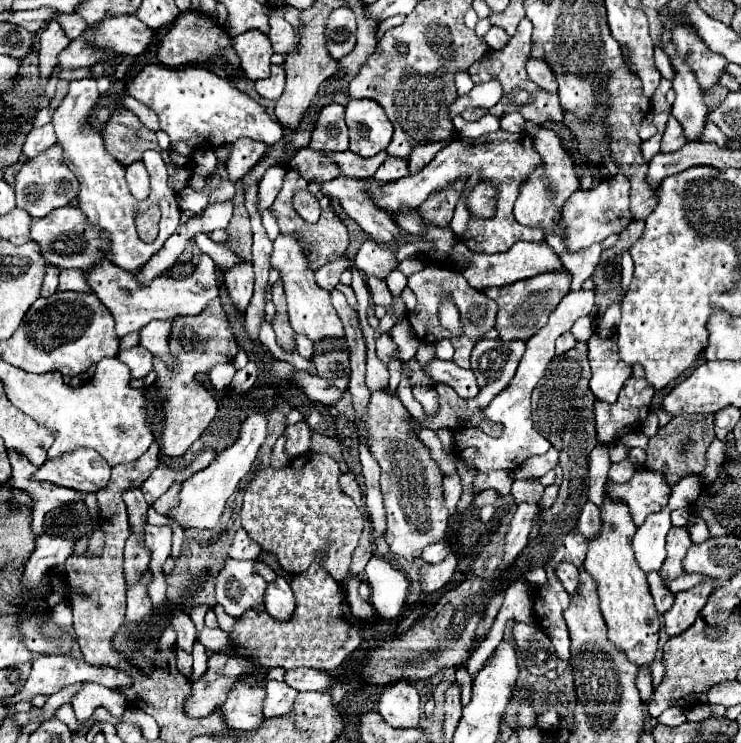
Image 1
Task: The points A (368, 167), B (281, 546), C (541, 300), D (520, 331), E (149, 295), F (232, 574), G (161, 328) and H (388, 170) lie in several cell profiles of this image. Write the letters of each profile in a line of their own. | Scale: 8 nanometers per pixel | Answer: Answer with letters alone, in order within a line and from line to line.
A
B
C D
E
F
G
H

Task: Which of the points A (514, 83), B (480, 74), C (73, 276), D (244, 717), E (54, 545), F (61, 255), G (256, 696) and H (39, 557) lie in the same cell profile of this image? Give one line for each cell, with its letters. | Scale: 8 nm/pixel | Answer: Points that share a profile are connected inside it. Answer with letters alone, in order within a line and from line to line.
A B
C
D G
E H
F

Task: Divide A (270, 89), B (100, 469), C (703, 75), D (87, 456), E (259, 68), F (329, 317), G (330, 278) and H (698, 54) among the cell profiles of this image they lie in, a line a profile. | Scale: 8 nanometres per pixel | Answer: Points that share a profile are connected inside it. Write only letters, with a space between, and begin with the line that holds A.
A
B D
C H
E
F
G

